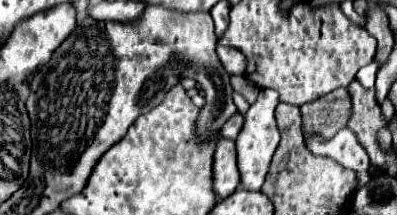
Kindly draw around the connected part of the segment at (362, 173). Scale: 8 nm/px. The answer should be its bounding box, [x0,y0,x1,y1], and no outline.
[306,129,370,191]

